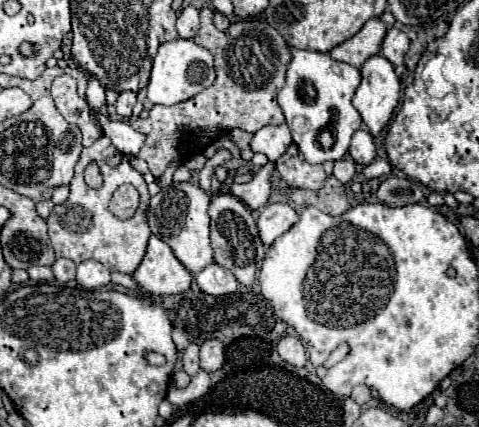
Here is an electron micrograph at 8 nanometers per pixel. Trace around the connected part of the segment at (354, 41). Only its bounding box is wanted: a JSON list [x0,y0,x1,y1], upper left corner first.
[328,19,388,69]

